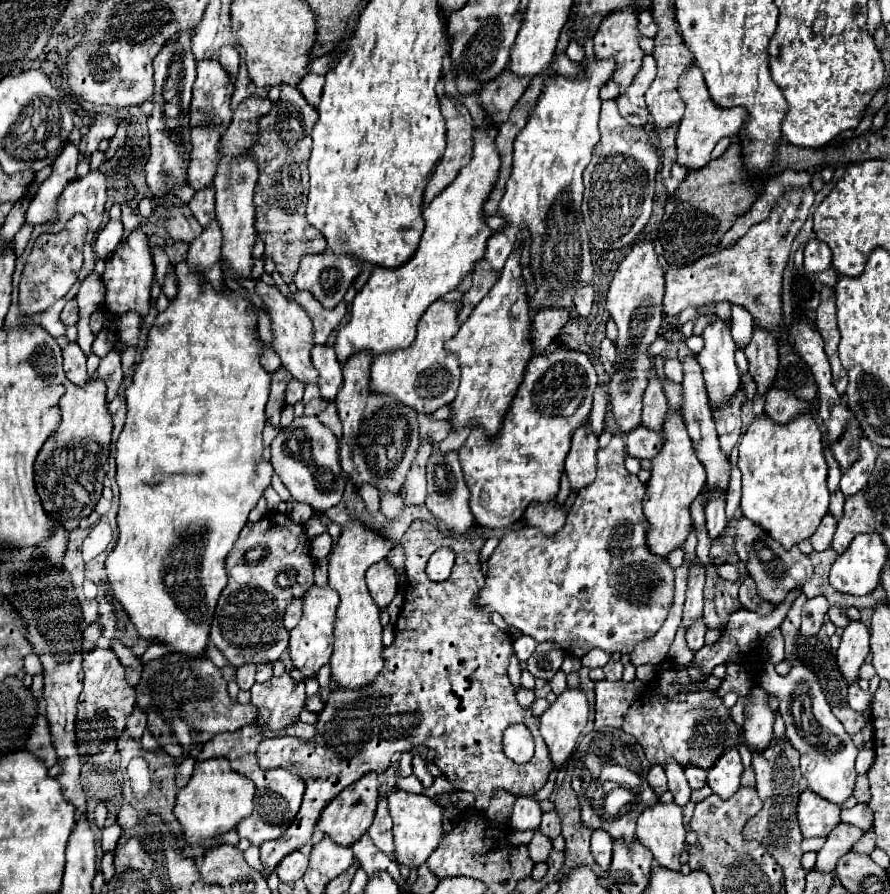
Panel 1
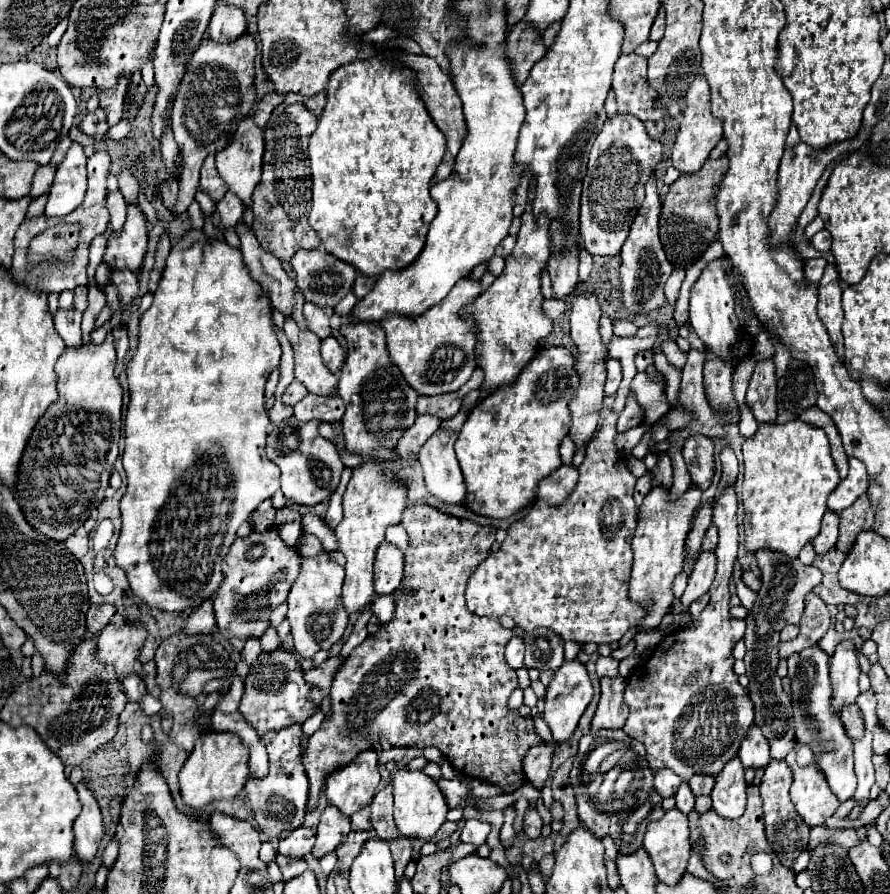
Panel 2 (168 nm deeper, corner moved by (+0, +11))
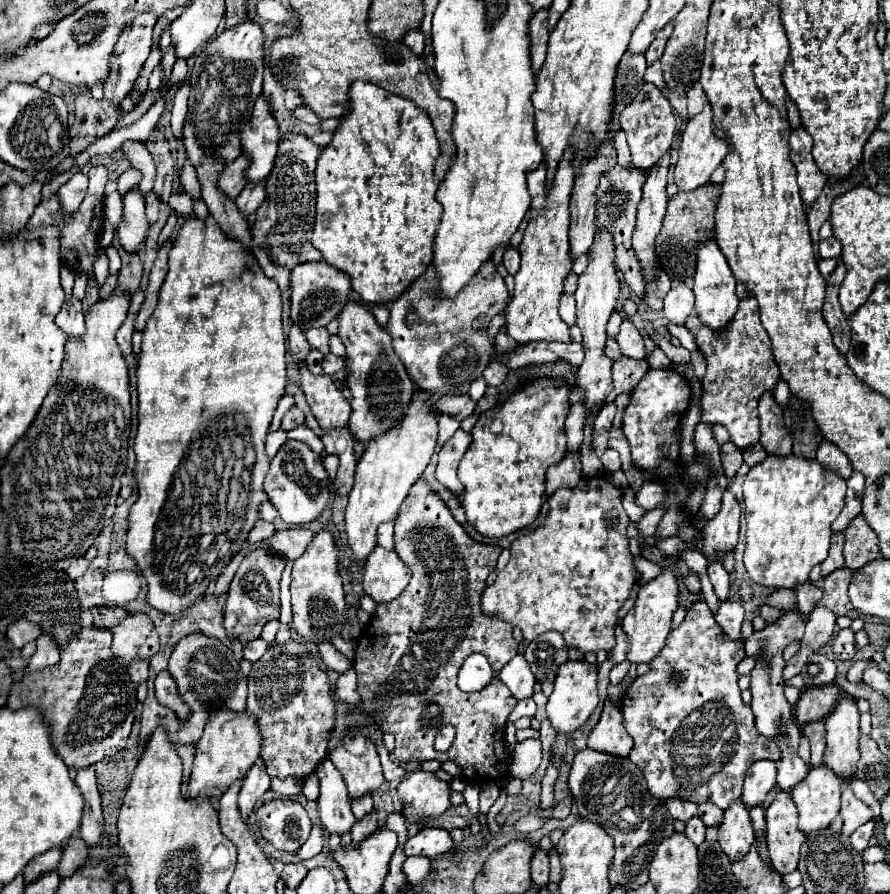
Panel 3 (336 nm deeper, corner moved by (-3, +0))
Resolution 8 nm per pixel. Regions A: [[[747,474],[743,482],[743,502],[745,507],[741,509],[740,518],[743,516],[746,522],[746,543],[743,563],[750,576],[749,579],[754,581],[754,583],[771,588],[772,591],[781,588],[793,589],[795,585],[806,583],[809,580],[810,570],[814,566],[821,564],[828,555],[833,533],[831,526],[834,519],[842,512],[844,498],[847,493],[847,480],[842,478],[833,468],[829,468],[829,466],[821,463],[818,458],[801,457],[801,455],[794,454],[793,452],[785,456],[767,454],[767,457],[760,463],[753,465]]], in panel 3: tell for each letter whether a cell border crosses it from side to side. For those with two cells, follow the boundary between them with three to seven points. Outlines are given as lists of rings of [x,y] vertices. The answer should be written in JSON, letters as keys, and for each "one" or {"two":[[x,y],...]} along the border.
{"A":"one"}

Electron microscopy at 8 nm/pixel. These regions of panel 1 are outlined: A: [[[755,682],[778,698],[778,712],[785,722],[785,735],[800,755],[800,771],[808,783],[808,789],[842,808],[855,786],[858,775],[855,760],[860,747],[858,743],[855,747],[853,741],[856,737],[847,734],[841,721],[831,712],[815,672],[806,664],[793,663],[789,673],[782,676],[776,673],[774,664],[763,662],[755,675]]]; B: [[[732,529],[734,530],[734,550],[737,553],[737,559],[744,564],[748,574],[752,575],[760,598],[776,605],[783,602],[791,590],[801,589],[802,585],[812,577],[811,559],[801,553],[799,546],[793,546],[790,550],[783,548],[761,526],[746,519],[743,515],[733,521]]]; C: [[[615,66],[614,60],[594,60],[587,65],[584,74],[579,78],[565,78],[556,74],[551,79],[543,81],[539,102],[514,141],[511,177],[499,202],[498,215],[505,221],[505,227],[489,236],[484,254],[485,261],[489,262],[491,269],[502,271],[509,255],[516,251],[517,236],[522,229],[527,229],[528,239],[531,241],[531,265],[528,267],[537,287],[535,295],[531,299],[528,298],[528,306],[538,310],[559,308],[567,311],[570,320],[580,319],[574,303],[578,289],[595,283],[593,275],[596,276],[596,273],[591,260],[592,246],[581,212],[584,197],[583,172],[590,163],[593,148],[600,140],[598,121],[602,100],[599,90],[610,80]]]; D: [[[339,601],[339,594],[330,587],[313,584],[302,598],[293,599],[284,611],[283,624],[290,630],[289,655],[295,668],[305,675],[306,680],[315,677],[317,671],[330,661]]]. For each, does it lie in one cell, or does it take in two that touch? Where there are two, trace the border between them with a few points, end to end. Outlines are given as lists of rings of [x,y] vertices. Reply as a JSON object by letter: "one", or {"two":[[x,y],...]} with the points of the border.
{"A":"one","B":"one","C":"one","D":{"two":[[302,598],[303,604],[300,618],[289,629]]}}

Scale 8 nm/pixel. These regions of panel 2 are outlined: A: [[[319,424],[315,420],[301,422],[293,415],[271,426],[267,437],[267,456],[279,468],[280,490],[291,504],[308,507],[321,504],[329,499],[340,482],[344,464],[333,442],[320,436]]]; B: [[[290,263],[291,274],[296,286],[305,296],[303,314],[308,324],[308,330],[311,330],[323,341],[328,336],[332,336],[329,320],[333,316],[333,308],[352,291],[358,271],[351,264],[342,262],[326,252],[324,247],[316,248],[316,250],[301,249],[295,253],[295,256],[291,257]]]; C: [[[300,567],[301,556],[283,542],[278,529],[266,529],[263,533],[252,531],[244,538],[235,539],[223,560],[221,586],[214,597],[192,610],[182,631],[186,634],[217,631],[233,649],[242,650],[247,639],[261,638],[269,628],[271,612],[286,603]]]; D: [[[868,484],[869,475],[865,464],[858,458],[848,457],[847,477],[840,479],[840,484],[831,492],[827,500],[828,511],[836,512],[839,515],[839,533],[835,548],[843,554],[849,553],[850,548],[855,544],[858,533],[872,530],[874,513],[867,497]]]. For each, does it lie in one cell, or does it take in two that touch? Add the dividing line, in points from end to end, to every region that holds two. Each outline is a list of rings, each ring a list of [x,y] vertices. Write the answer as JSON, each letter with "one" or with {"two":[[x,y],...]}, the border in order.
{"A":"one","B":{"two":[[305,301],[319,305],[332,308]]},"C":{"two":[[214,597],[212,608],[217,630]]},"D":{"two":[[866,493],[862,493],[850,505],[838,513]]}}

